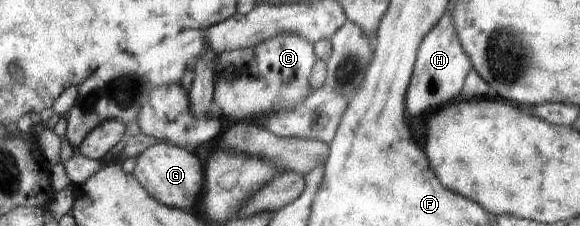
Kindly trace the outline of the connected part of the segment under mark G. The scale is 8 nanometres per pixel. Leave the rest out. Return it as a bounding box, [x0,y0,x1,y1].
[133,142,207,210]

